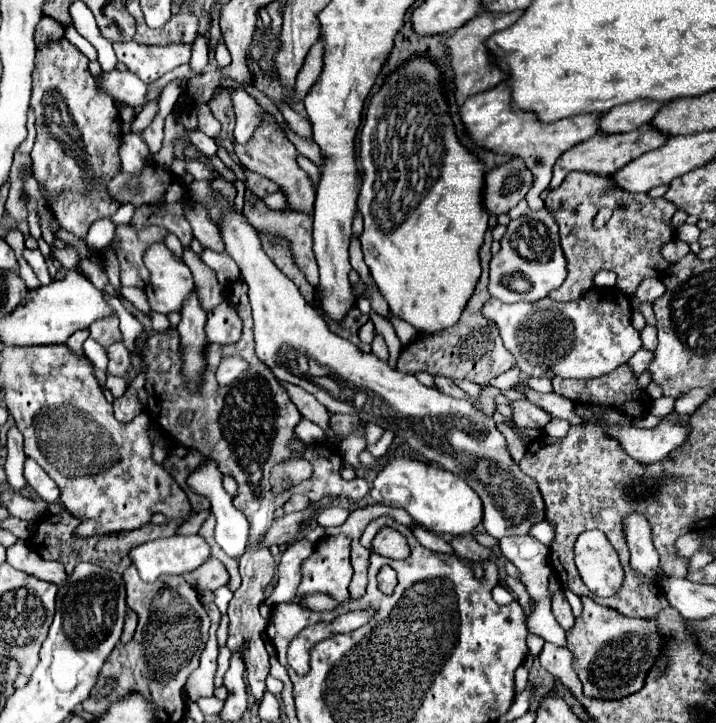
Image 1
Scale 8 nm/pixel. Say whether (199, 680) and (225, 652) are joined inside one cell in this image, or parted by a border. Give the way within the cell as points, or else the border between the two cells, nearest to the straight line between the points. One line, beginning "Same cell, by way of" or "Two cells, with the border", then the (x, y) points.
Two cells, with the border (215, 687), (214, 678), (217, 670), (217, 657), (219, 647)

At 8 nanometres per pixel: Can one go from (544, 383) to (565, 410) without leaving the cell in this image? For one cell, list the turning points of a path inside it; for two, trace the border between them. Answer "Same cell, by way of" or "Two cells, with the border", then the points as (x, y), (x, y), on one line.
Two cells, with the border (525, 385), (528, 385), (530, 388), (532, 388), (532, 390), (535, 390), (536, 392), (548, 393), (553, 391)

